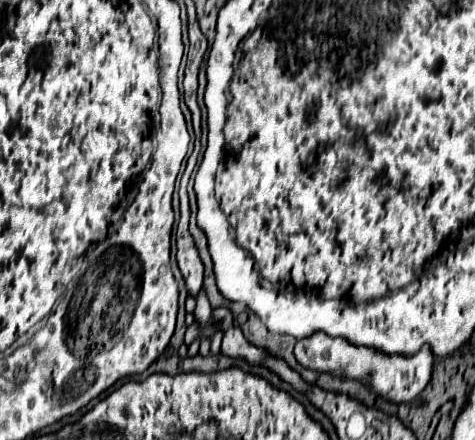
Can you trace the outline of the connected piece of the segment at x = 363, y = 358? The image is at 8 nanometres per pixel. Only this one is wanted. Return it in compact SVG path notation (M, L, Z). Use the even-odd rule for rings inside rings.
M314 333L308 339L300 339L296 343L294 355L300 365L322 371L322 373L332 373L336 377L344 379L358 379L360 383L368 385L374 393L380 397L392 401L392 403L412 403L418 399L418 395L424 391L424 387L430 381L432 375L432 365L434 365L434 355L424 347L420 349L414 357L404 357L404 355L384 355L380 351L372 351L368 347L354 347L344 339L332 339L324 333Z

